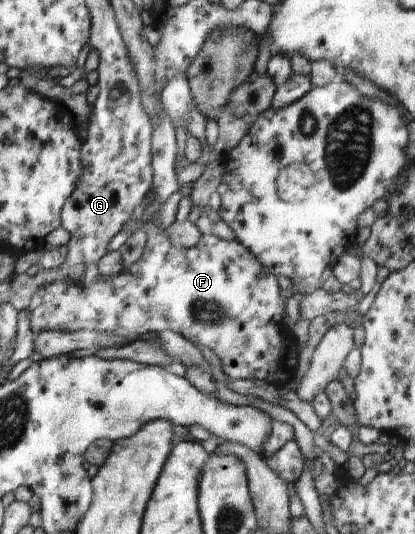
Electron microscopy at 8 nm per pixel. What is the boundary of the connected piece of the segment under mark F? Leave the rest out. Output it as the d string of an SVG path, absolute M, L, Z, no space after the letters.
M152 221L146 223L148 242L144 253L124 273L108 277L98 275L92 283L84 283L82 278L40 287L26 309L34 335L40 331L106 331L132 342L171 330L184 338L191 338L194 346L202 345L213 351L229 378L256 379L276 387L289 386L296 380L300 351L283 323L287 301L280 293L276 276L266 273L262 263L238 241L224 241L211 234L202 235L192 248L174 248L166 230Z

